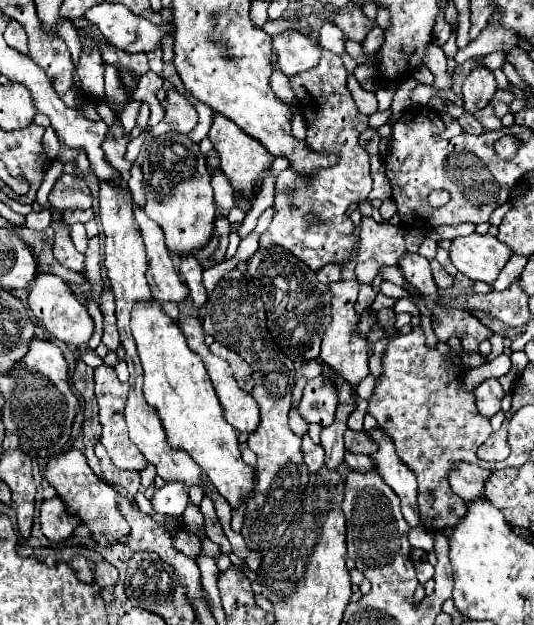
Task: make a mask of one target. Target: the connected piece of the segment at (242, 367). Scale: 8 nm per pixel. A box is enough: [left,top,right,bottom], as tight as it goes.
[210,341,254,393]

